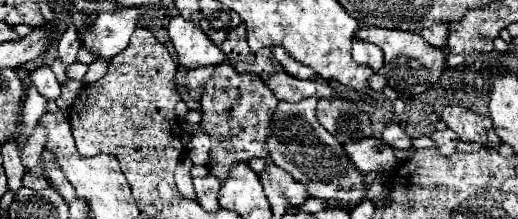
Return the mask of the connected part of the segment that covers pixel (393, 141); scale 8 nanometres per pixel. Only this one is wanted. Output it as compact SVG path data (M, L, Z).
M391 123L385 127L381 139L389 145L389 147L395 147L395 149L409 149L411 145L411 139L405 135L405 131L397 125L397 123Z

